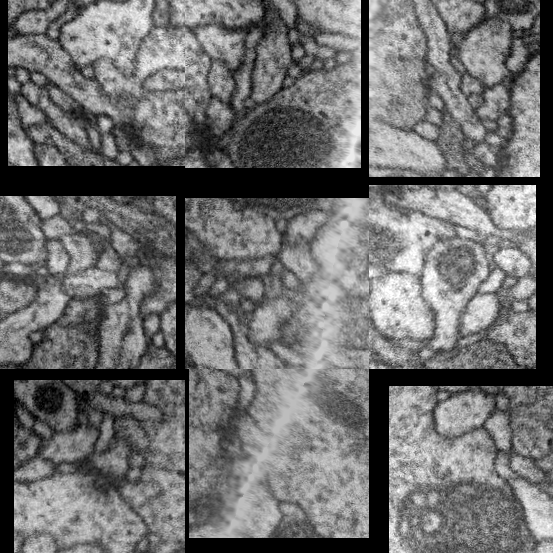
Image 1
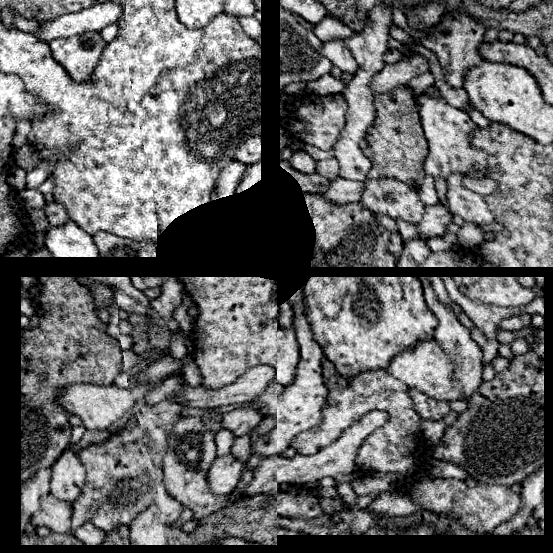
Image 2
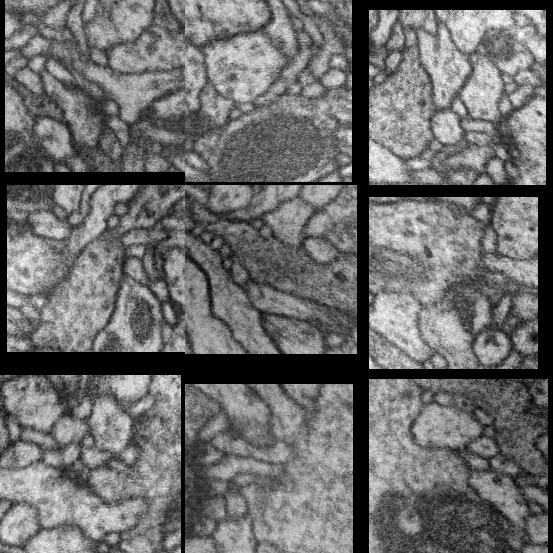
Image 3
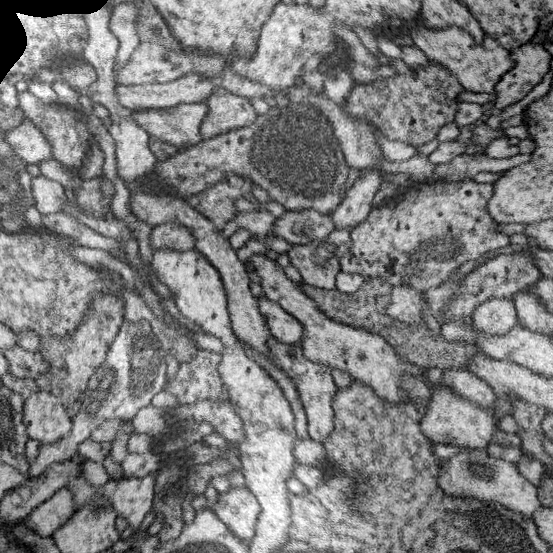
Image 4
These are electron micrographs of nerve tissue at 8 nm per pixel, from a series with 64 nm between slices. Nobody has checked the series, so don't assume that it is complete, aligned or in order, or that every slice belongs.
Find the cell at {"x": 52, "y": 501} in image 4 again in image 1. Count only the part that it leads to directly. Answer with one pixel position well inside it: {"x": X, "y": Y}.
{"x": 40, "y": 551}

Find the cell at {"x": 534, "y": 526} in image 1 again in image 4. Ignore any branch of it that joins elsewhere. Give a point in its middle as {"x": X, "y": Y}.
{"x": 470, "y": 475}

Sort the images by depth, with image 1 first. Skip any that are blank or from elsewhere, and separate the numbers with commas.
1, 2, 3, 4

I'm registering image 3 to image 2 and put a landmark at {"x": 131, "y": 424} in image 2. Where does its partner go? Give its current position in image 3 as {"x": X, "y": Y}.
{"x": 410, "y": 205}

